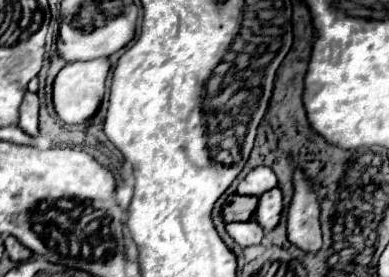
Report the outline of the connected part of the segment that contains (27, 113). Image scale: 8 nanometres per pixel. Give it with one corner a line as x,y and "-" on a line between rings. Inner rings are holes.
26,91
22,105
20,105
20,127
28,133
28,135
36,135
38,133
38,109
40,109
40,101
36,93

